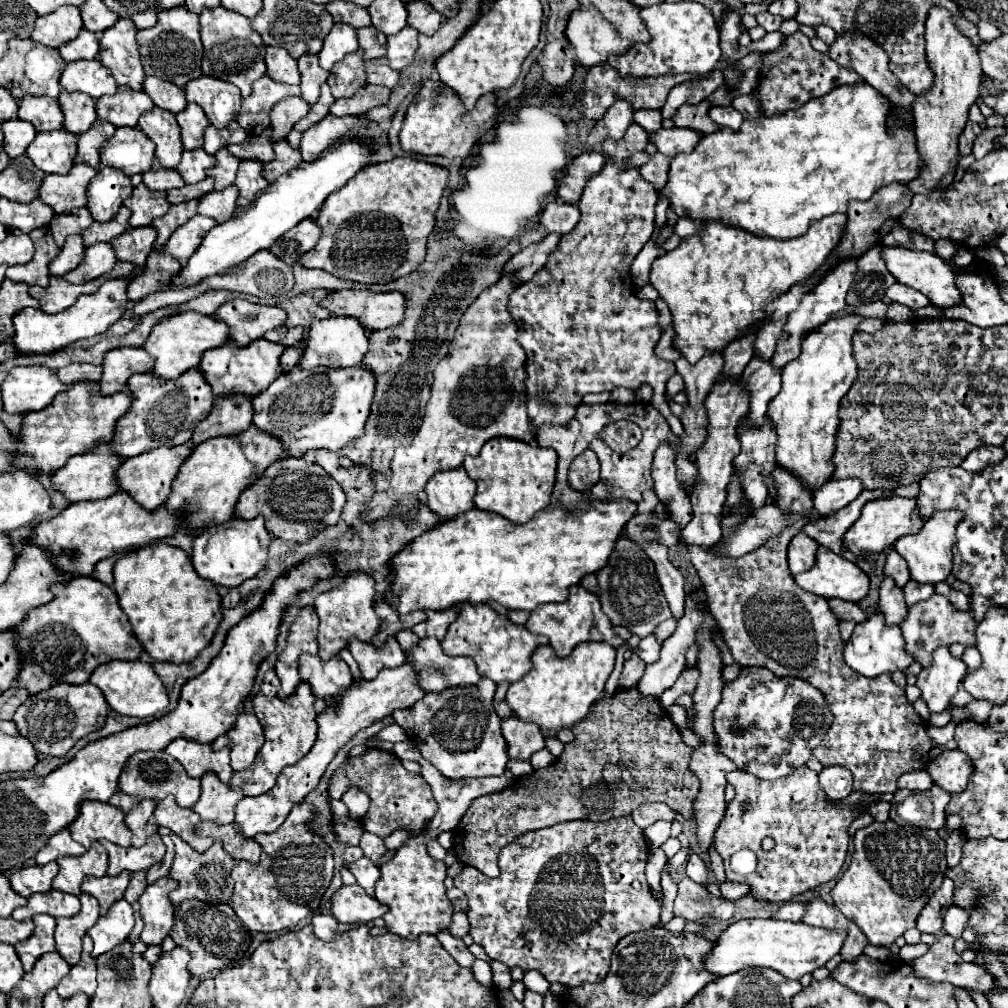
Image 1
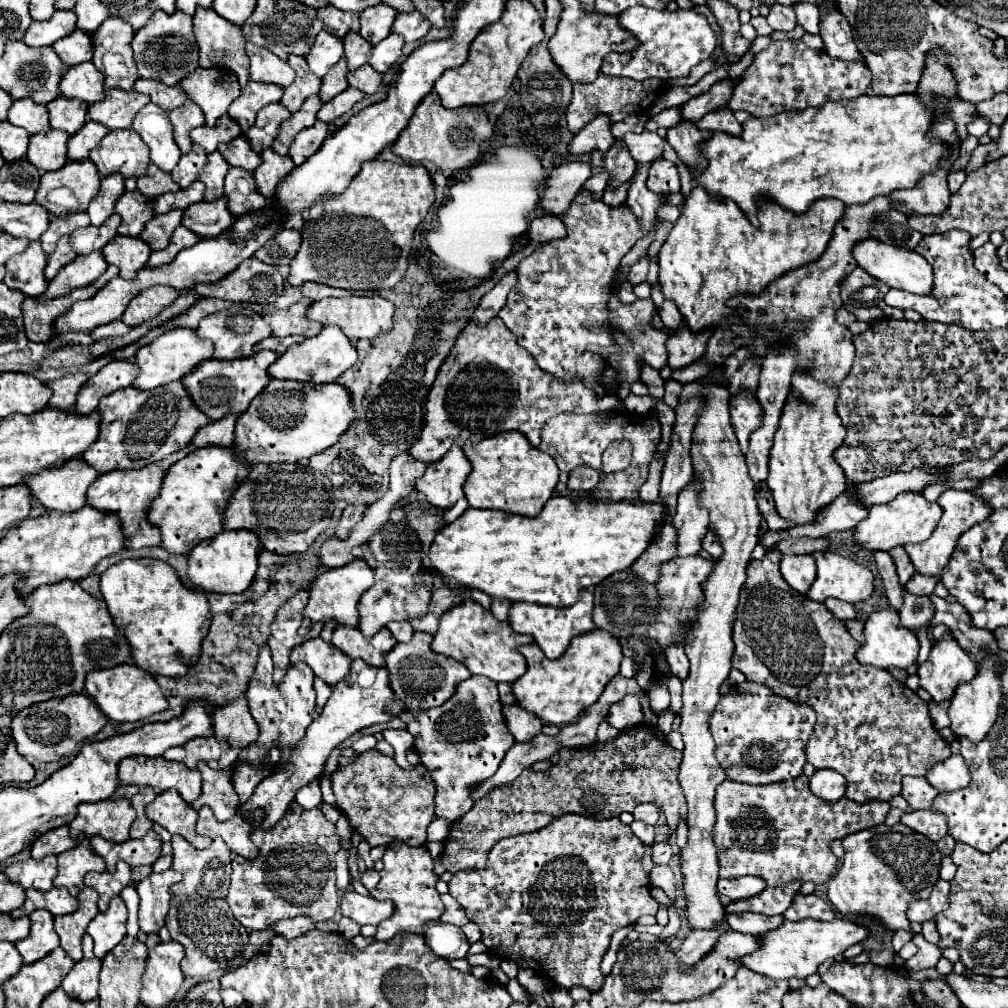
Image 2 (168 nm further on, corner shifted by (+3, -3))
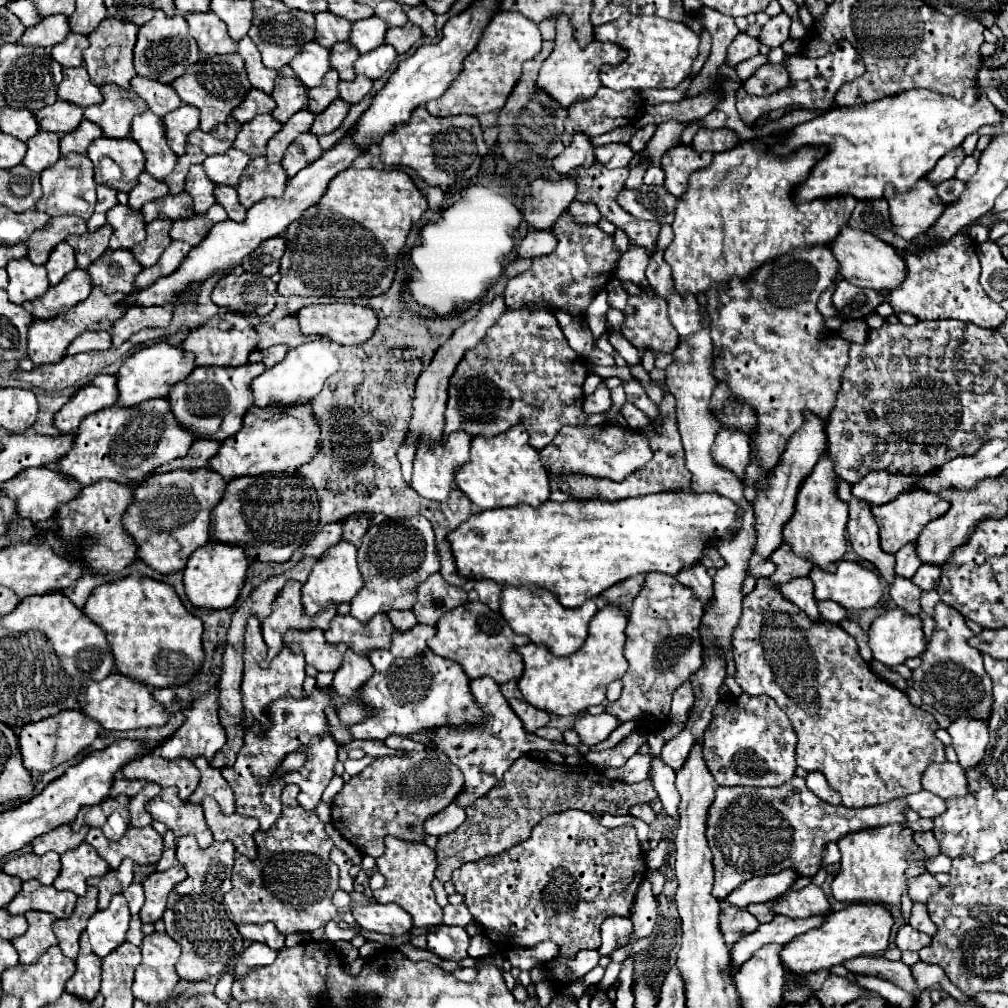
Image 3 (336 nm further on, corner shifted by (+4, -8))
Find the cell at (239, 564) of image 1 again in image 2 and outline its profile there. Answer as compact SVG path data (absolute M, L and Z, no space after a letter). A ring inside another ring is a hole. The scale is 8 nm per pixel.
M223 529L217 537L201 541L189 553L189 581L205 591L215 593L241 593L251 585L251 579L257 571L257 553L261 549L261 541L257 539L255 531L229 531Z

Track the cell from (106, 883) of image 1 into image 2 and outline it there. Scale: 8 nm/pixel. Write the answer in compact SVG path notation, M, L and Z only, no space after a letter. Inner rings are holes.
M119 861L115 873L87 873L85 875L85 885L93 887L99 893L99 911L105 911L111 897L119 895L123 887L131 881L131 867L123 861Z

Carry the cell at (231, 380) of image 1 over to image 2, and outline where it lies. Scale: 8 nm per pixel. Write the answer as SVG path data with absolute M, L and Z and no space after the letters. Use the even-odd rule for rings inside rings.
M259 351L253 357L245 357L245 359L231 359L231 361L221 361L221 359L207 359L201 365L197 365L189 375L185 375L183 385L189 391L189 395L193 397L195 405L211 419L217 421L227 413L233 415L241 415L249 403L253 401L253 397L257 397L257 393L261 393L267 383L271 381L267 369L271 363L275 363L277 353L275 351Z

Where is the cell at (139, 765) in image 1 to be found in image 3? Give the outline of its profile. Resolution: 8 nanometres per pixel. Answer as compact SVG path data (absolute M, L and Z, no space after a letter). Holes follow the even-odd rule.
M148 752L138 760L128 762L122 768L124 778L128 780L148 780L156 782L164 788L176 786L180 790L180 798L188 800L188 796L198 786L198 770L192 760L164 760L158 752Z

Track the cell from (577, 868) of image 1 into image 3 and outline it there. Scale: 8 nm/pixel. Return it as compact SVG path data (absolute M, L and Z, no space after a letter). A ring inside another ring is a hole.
M566 810L540 820L528 840L504 850L498 856L488 856L478 862L464 864L452 874L456 892L464 894L474 920L482 924L482 932L500 932L504 940L516 946L534 946L542 940L556 942L562 952L550 966L558 978L568 978L566 962L580 950L600 948L600 924L608 916L630 916L636 890L646 880L646 860L636 838L634 826L604 828L588 812Z

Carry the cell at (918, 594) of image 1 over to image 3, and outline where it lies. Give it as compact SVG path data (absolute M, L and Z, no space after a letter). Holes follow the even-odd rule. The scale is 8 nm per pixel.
M922 564L918 572L912 576L912 582L922 590L936 590L940 584L940 570L934 564Z

